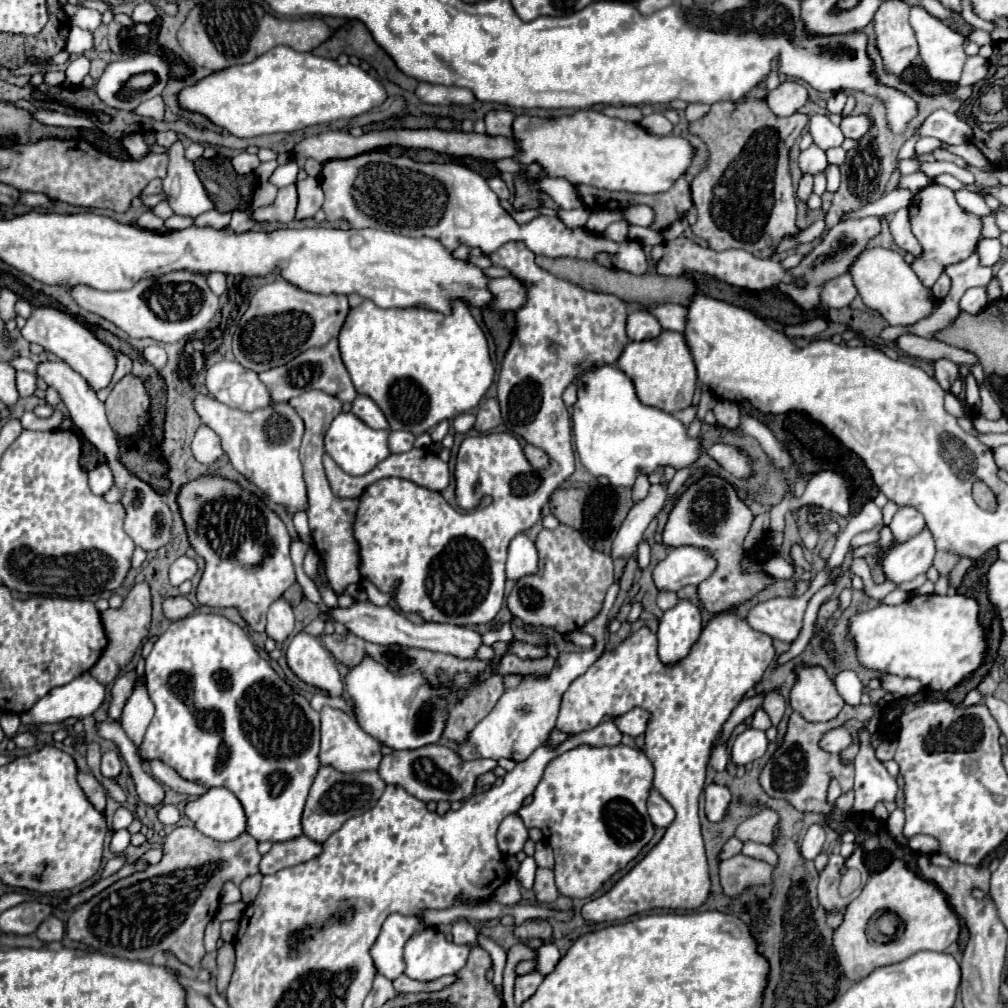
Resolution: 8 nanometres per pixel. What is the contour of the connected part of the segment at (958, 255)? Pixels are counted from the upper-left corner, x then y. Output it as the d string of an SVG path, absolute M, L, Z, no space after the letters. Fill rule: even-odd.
M930 184L912 198L910 224L914 236L924 248L922 256L914 260L912 270L926 288L934 286L938 276L944 272L944 266L966 260L976 250L982 238L982 218L960 208L954 198L954 192L940 184Z

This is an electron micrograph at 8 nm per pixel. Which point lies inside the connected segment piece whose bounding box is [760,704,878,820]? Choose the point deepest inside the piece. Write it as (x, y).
(799, 771)

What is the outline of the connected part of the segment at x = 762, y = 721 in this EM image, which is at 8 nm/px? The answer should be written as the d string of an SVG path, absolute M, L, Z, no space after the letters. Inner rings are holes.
M762 708L756 710L756 718L750 720L750 728L758 728L758 730L768 730L770 728L770 720L768 720L768 716Z

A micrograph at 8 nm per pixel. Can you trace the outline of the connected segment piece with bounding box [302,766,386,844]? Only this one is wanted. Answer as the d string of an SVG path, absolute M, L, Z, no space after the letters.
M322 766L318 776L316 776L316 780L314 780L314 784L312 784L312 788L310 788L310 796L308 796L308 802L306 802L306 808L304 808L304 816L302 816L304 834L310 840L322 844L348 818L360 816L366 810L374 808L378 798L384 792L384 788L386 788L384 780L374 770L344 774L344 772L338 772L332 766Z

